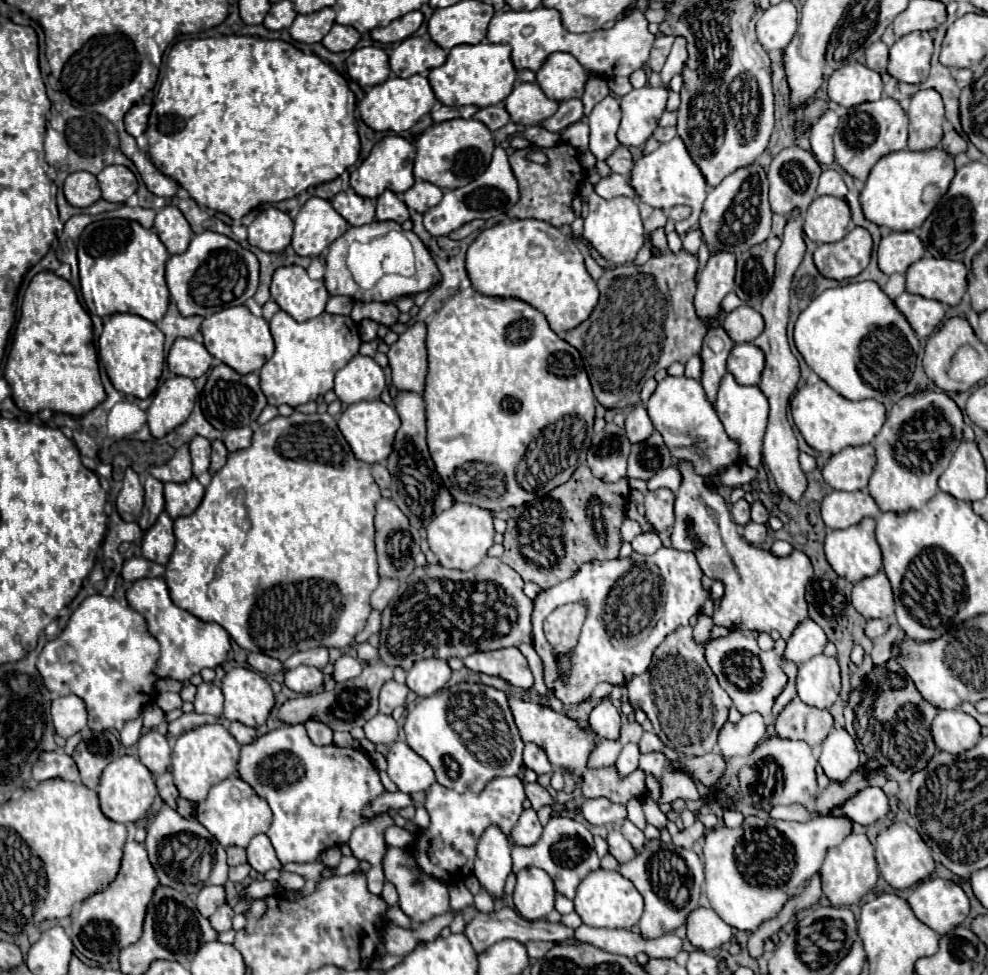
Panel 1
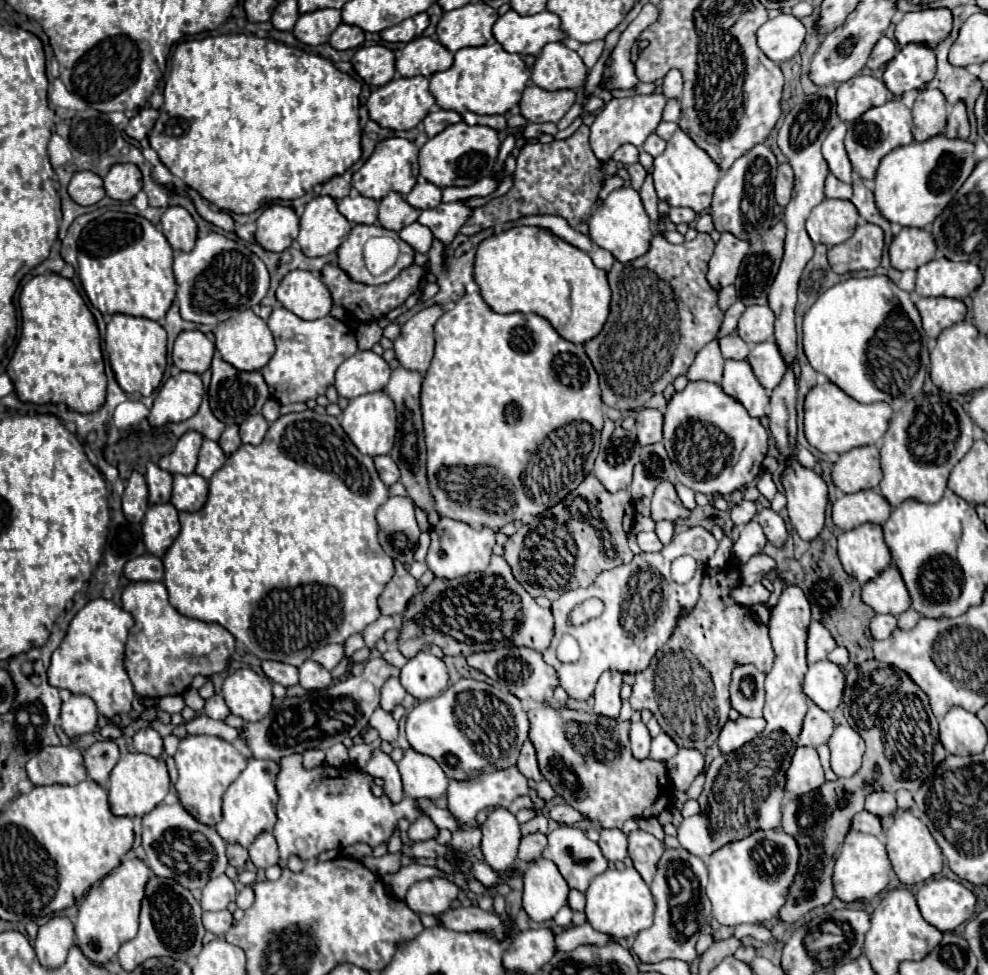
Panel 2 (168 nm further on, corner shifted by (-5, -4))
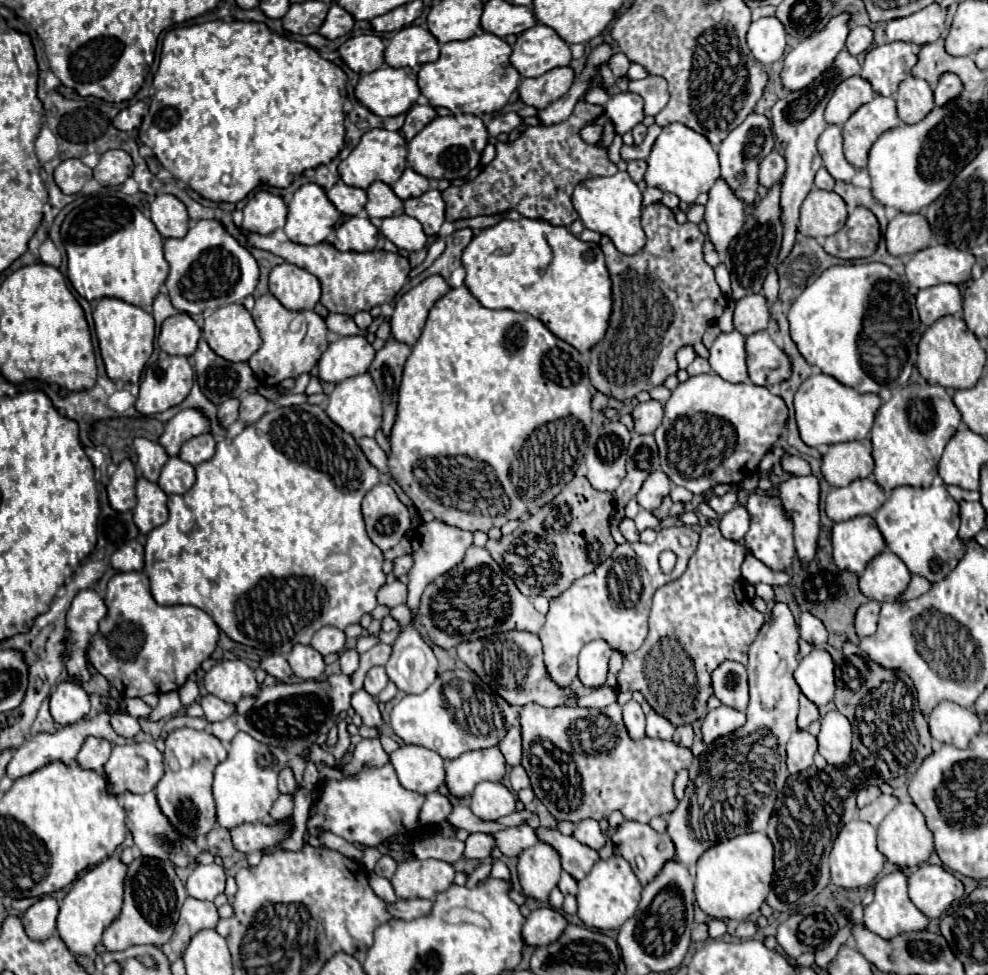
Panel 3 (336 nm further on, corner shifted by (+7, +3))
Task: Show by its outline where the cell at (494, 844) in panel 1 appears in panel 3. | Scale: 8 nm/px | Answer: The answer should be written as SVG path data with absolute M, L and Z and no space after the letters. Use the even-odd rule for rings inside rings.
M482 782L474 790L474 796L470 798L470 810L478 818L482 818L486 822L494 822L494 820L514 812L514 796L502 784Z

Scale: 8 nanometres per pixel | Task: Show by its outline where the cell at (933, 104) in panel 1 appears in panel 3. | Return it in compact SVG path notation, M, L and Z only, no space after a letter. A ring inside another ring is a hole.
M906 76L906 80L902 80L896 92L896 106L898 106L898 116L902 118L902 122L916 124L924 120L934 108L932 88L926 84L926 80Z

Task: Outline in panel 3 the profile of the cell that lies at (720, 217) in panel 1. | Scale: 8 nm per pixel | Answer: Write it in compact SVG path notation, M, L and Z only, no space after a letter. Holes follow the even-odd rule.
M752 112L720 144L720 150L718 150L720 170L722 170L720 178L730 186L730 190L734 190L734 196L738 200L742 200L742 204L746 204L746 206L754 206L756 204L758 186L760 186L758 184L758 168L760 168L760 162L772 152L772 148L774 148L774 136L772 136L770 120L766 116L756 114L756 112Z

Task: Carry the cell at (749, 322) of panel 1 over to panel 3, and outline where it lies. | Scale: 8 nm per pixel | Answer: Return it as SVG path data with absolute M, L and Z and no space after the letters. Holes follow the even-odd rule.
M750 294L736 302L734 328L742 336L750 336L760 330L766 330L768 320L770 320L770 310L768 310L766 300L760 294Z

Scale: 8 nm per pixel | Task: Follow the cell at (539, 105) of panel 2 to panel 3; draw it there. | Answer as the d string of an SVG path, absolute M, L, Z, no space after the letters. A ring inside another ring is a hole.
M554 68L538 78L524 78L518 86L520 100L526 106L534 106L538 110L548 108L552 102L562 98L574 82L572 68Z

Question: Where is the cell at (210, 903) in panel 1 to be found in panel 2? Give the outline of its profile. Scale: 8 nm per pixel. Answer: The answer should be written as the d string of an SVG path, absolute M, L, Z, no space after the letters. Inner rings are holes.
M218 875L210 879L210 883L206 883L206 887L202 889L200 905L204 911L220 911L226 909L228 903L232 903L234 899L236 899L236 887L232 879L226 875Z

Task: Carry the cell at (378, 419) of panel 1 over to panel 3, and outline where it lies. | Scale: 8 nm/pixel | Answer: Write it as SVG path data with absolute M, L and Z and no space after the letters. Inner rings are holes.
M368 374L352 376L340 384L336 384L334 392L328 396L326 414L352 438L360 440L364 436L374 438L374 434L380 430L382 424L382 398L378 396L378 390Z

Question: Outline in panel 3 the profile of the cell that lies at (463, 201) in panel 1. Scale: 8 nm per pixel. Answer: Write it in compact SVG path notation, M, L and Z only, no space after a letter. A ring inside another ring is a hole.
M428 190L426 194L422 194L418 198L406 200L404 212L422 224L426 236L434 236L434 234L438 234L438 230L444 222L446 204L438 190Z

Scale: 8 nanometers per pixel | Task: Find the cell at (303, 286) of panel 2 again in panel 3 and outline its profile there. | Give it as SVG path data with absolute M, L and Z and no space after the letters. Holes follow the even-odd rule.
M284 262L270 272L270 294L288 310L312 310L320 300L320 282L310 272Z

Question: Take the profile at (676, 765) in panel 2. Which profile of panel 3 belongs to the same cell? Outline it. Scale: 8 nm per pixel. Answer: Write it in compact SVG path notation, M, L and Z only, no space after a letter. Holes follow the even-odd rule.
M682 726L682 728L676 728L674 732L674 744L678 746L684 746L684 748L690 748L694 742L694 732L692 732L692 726Z

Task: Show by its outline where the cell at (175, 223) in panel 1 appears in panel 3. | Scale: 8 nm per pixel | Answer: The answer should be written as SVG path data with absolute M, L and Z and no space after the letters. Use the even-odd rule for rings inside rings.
M160 194L150 204L150 220L164 238L182 238L188 232L186 206L172 194Z

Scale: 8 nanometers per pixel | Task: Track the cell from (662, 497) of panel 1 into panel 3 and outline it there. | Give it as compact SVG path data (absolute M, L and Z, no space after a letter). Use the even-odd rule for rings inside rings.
M652 472L646 478L646 484L642 484L636 500L646 510L656 510L662 504L662 498L670 494L670 478L664 472Z

